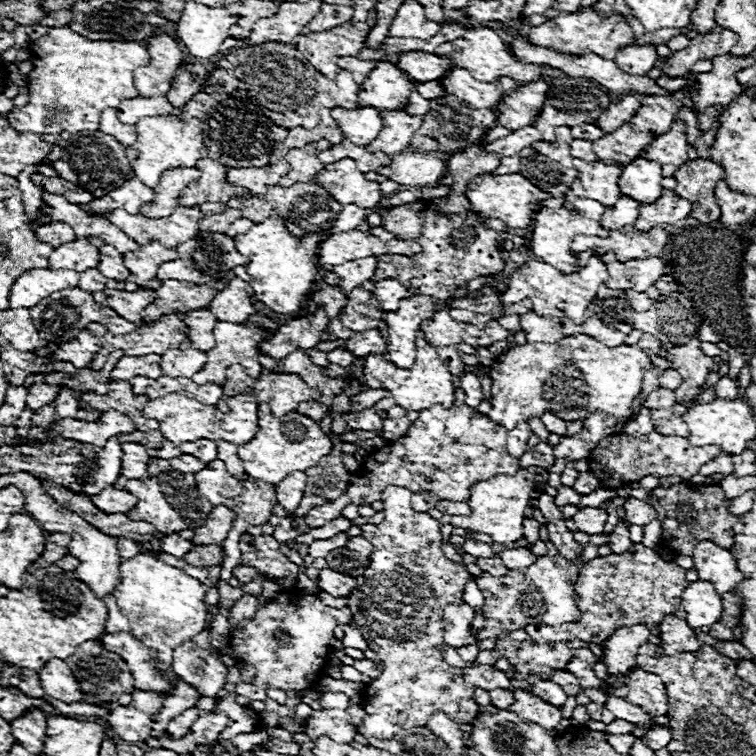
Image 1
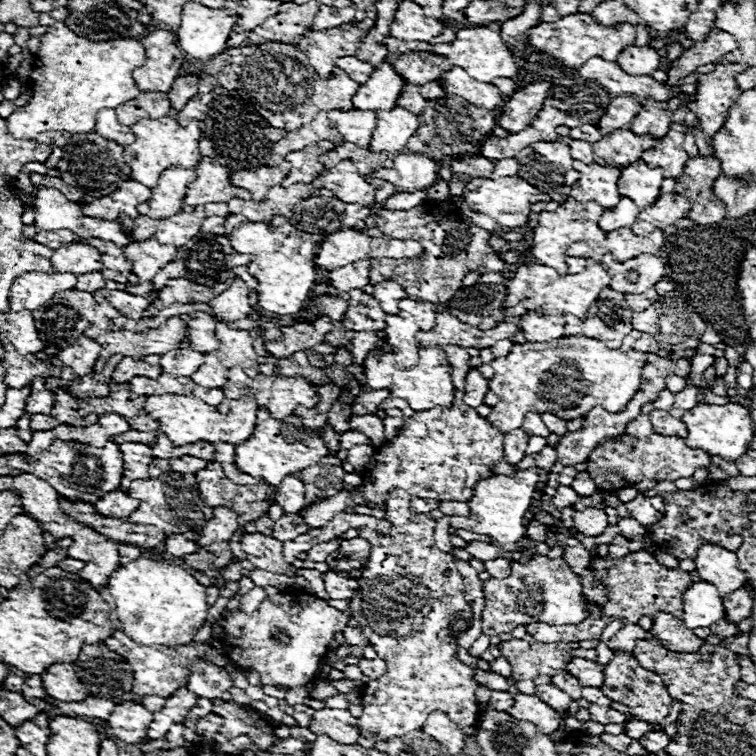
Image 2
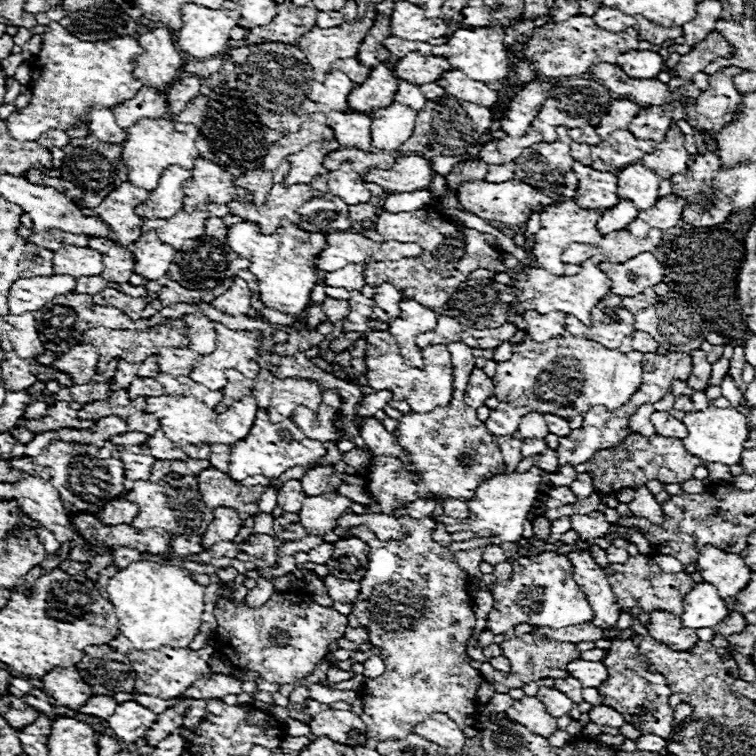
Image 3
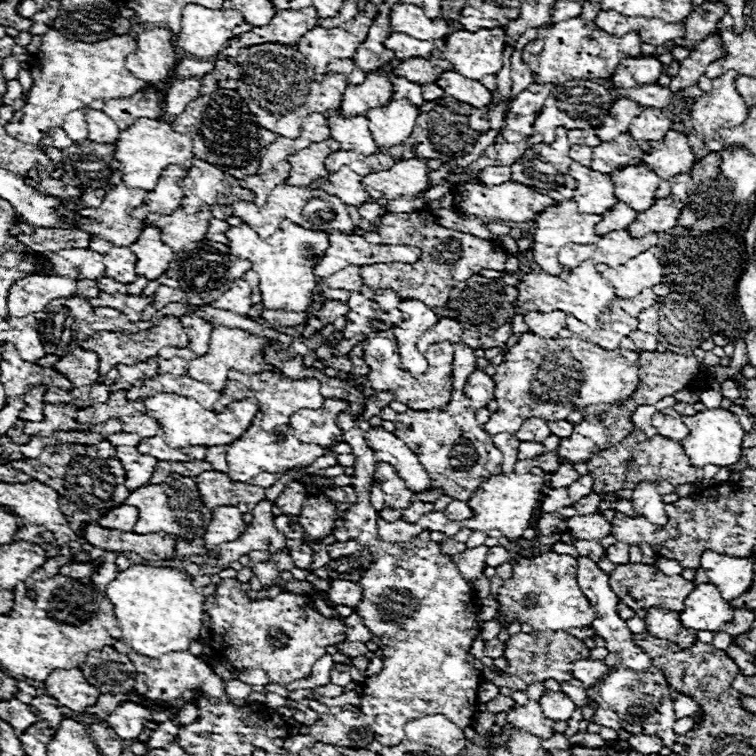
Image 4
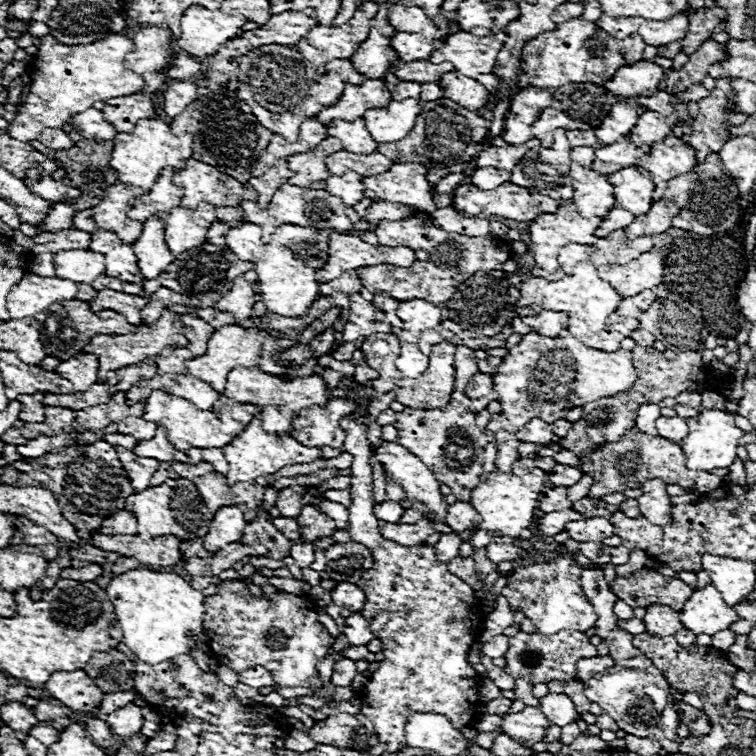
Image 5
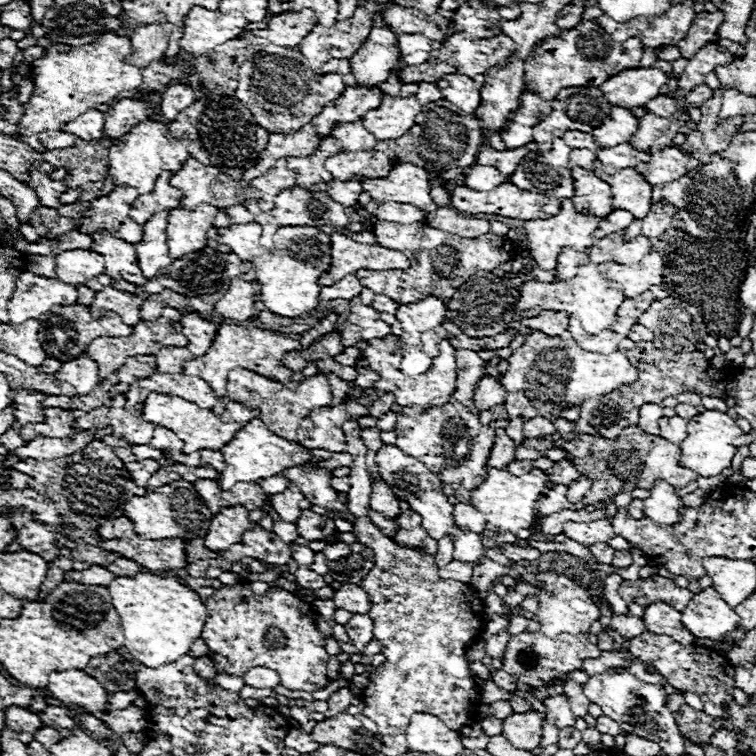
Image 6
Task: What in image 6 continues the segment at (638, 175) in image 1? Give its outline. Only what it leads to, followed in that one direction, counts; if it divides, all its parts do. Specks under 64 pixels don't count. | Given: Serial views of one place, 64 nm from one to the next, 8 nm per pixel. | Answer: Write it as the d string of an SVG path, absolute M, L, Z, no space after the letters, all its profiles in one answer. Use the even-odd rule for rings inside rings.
M626 168L606 180L614 188L614 208L628 210L634 218L644 218L652 206L652 186L634 170Z

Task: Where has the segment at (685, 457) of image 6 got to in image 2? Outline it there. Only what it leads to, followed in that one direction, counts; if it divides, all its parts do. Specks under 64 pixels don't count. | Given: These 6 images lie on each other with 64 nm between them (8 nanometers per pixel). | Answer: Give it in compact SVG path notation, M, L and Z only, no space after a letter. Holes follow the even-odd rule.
M734 402L724 404L724 406L698 404L696 408L686 410L680 420L688 428L686 446L694 450L696 448L704 450L708 452L708 456L720 456L722 460L730 460L730 462L736 462L748 450L748 442L754 438L754 422L750 420L748 408Z

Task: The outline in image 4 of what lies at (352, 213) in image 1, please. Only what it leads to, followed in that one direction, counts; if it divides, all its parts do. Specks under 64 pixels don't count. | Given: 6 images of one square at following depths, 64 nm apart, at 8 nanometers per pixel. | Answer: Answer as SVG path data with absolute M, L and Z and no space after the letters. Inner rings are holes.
M366 202L366 204L362 204L362 206L358 208L358 214L360 214L362 218L370 220L370 222L376 222L380 216L384 216L384 214L390 214L390 210L388 210L388 206L386 206L386 204Z

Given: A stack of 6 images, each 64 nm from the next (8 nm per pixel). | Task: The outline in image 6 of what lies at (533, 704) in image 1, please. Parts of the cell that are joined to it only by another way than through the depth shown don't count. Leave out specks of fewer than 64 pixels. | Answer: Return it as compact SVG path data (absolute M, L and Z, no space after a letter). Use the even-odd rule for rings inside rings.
M538 712L510 714L502 724L502 736L510 736L510 744L518 750L532 752L542 740L542 716Z

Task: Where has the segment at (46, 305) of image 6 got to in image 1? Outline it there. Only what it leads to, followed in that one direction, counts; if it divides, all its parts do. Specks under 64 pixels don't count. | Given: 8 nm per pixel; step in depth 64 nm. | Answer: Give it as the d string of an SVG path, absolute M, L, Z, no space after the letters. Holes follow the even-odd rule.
M28 270L10 290L10 308L34 308L52 292L78 286L78 272L70 270Z

